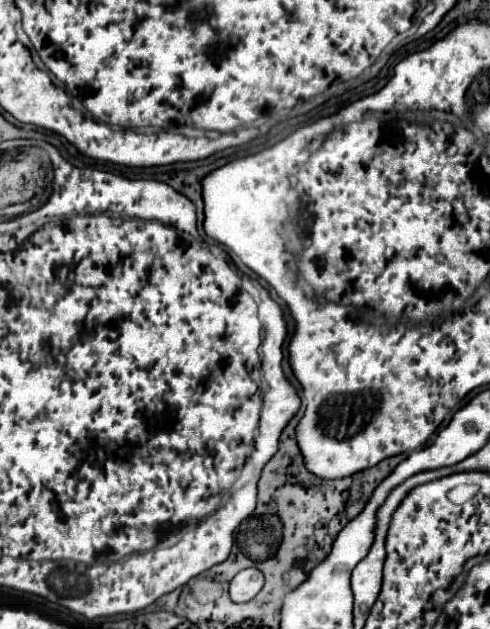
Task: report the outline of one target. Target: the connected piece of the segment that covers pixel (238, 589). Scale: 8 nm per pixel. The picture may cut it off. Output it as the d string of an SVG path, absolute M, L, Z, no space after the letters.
M246 568L238 572L230 582L230 598L232 602L248 602L252 600L264 586L264 576L258 568Z

